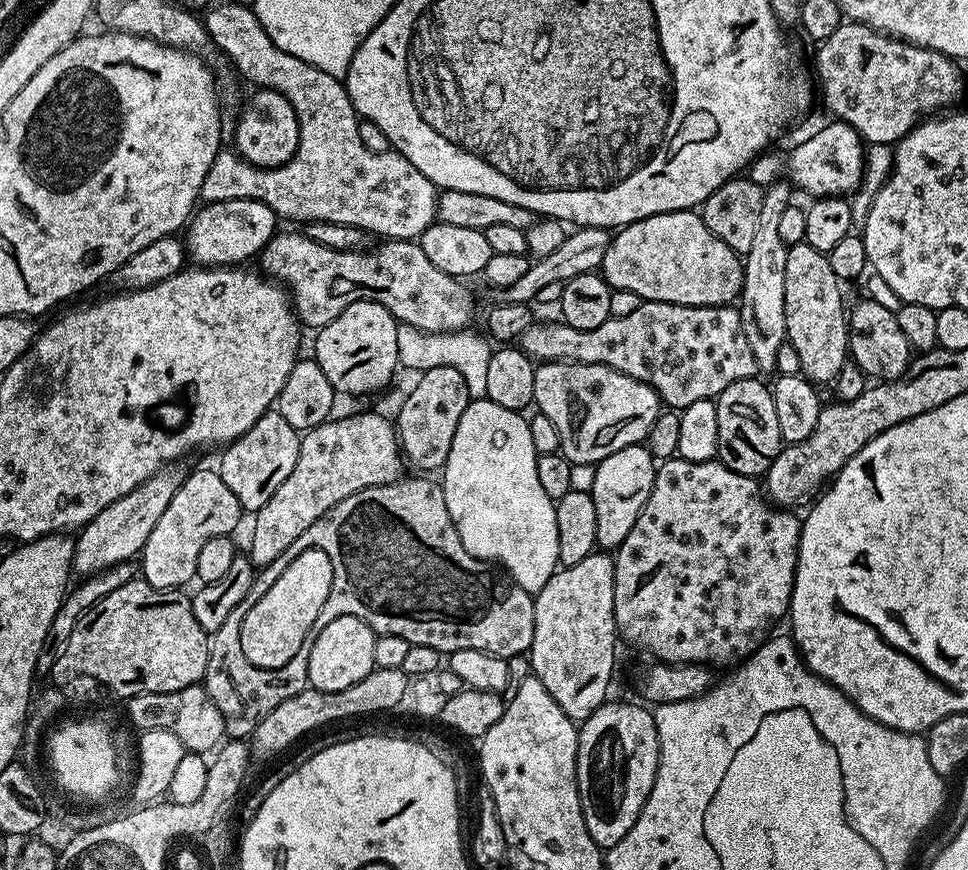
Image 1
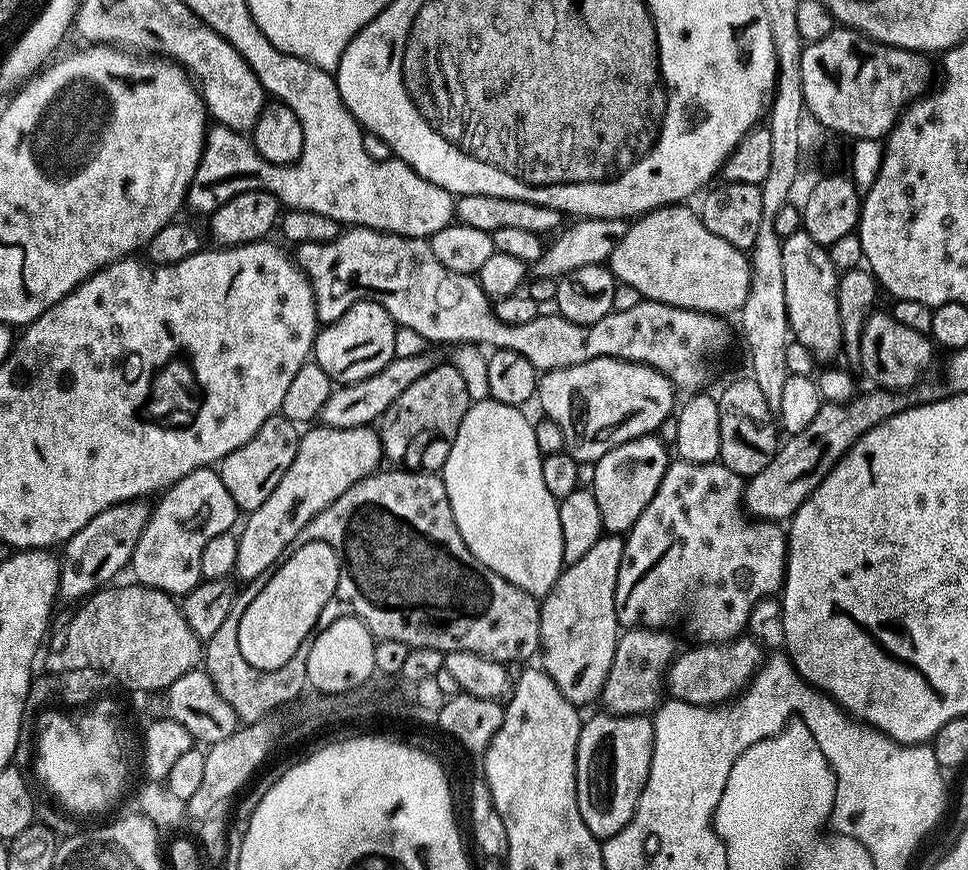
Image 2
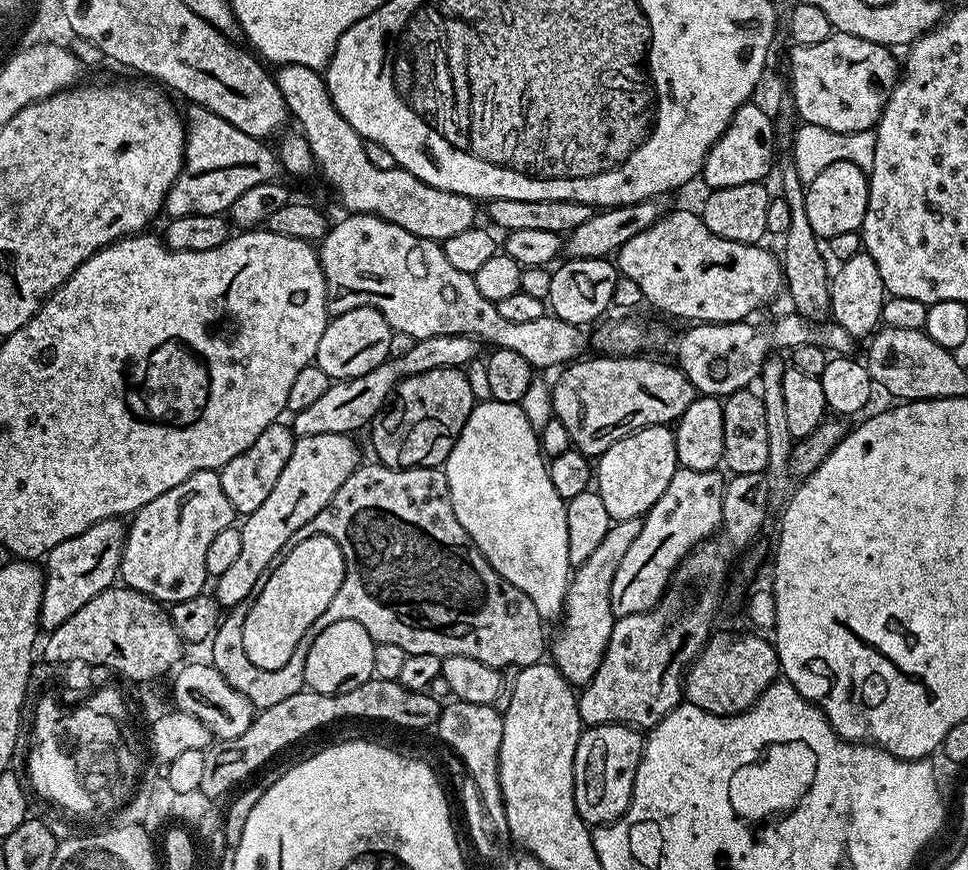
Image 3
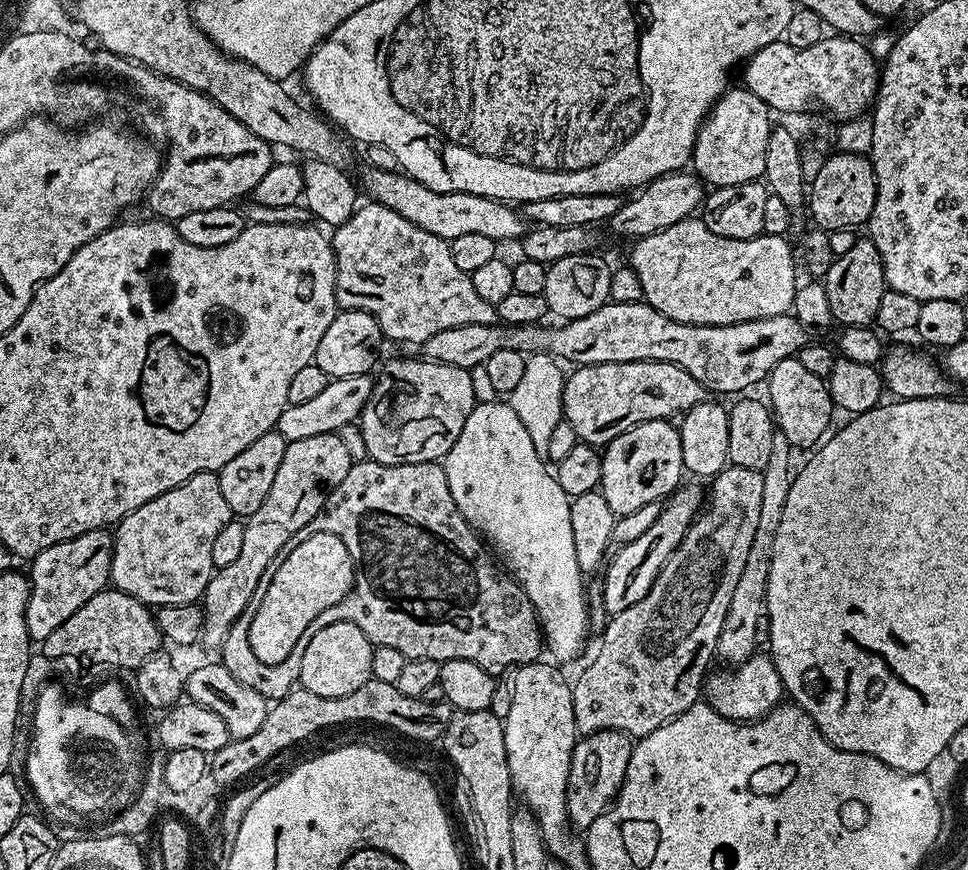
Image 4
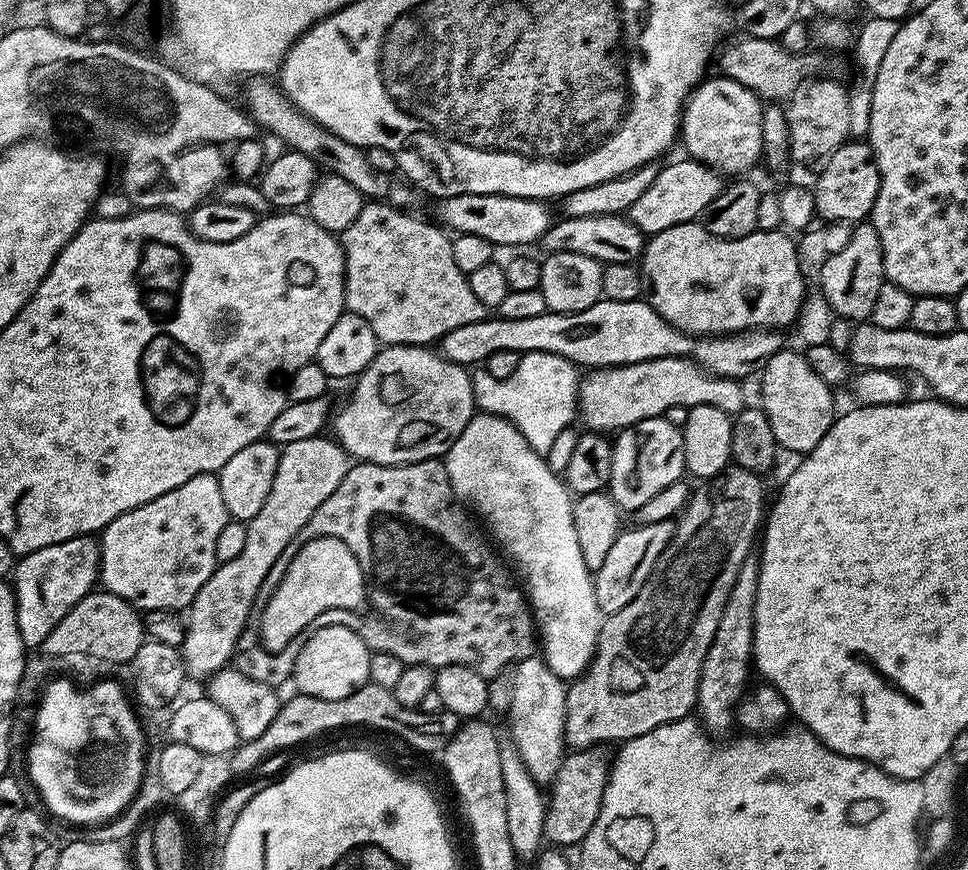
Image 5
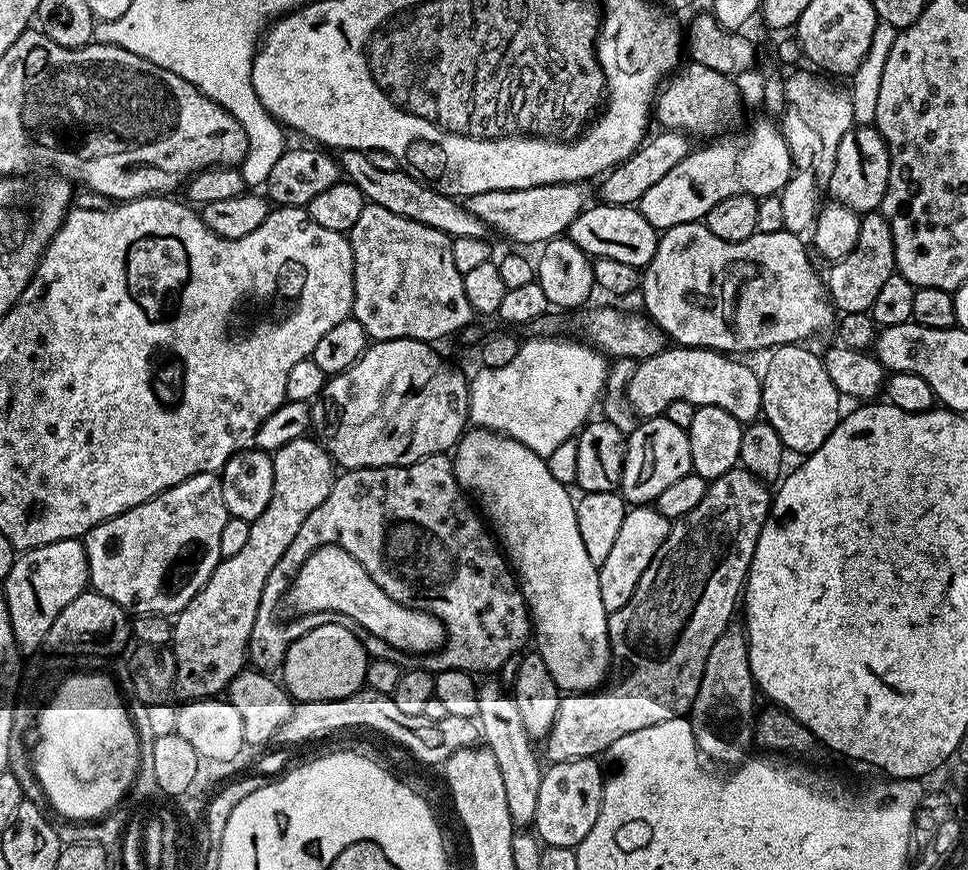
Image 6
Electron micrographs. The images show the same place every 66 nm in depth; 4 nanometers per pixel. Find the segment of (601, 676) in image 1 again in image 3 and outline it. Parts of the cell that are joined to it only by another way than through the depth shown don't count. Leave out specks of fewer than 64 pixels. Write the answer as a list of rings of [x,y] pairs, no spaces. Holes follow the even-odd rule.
[[[638,516],[615,521],[606,538],[602,538],[600,545],[595,548],[594,554],[590,554],[584,565],[571,573],[562,613],[564,625],[553,640],[551,637],[550,660],[573,686],[583,686],[591,682],[602,662],[614,623],[610,606],[610,586],[626,550],[630,550],[630,542],[634,542],[634,538],[642,534],[643,525],[643,519]]]

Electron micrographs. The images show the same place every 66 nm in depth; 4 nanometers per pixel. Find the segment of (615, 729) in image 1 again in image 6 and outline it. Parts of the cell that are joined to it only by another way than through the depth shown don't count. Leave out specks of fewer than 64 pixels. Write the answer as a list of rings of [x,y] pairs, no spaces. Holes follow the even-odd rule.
[[[599,759],[562,760],[545,767],[538,788],[538,806],[532,826],[535,835],[547,846],[576,848],[590,834],[602,810],[605,773],[600,773]]]

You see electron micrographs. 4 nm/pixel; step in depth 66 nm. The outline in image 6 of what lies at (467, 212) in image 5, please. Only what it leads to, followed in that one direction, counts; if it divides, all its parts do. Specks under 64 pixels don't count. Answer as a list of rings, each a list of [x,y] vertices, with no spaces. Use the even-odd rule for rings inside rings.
[[[583,183],[547,184],[522,190],[490,190],[467,197],[466,206],[493,233],[513,240],[513,245],[536,244],[543,246],[548,240],[563,237],[570,222],[589,207],[588,192]]]

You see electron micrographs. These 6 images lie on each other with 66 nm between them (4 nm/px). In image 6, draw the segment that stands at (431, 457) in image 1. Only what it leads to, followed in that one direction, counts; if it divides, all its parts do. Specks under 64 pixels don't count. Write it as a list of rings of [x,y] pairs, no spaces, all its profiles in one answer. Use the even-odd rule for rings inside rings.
[[[410,338],[378,340],[369,343],[367,350],[345,372],[335,373],[325,383],[311,405],[310,428],[315,439],[320,441],[341,469],[391,468],[394,464],[413,464],[425,460],[427,456],[439,456],[456,448],[470,424],[470,380],[454,365],[447,364],[432,348],[435,347],[431,343]]]

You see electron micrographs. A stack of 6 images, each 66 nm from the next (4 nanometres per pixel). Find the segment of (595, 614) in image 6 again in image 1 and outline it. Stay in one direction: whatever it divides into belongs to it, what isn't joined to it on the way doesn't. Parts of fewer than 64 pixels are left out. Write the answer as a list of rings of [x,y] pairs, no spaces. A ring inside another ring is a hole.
[[[487,398],[471,399],[459,419],[450,454],[442,469],[444,480],[440,482],[446,510],[450,510],[462,546],[482,561],[500,560],[501,566],[516,579],[513,580],[515,587],[533,594],[542,591],[560,564],[556,506],[538,480],[537,458],[525,415],[507,410]]]

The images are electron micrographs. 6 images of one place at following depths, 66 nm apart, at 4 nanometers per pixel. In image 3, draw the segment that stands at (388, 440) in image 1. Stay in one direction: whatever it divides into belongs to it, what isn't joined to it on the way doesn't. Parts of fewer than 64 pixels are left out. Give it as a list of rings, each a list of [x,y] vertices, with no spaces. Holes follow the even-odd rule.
[[[310,434],[299,437],[290,454],[290,462],[279,476],[274,490],[266,497],[266,502],[258,506],[258,510],[247,513],[243,517],[244,524],[239,525],[242,534],[242,551],[234,566],[229,566],[226,574],[215,577],[214,595],[221,609],[231,610],[235,608],[242,598],[249,596],[254,590],[254,582],[262,578],[262,570],[270,566],[270,562],[280,555],[282,546],[314,518],[338,494],[342,482],[350,478],[355,468],[362,463],[360,452],[351,435],[348,434]]]

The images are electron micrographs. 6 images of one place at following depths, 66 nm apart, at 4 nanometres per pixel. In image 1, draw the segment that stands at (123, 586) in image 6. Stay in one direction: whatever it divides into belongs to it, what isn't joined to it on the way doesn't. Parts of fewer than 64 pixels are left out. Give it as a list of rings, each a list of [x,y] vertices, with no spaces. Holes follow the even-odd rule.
[[[200,468],[197,472],[189,471],[184,477],[182,486],[178,486],[178,494],[170,498],[170,506],[158,518],[154,530],[150,530],[150,538],[146,538],[146,546],[138,557],[138,568],[142,578],[155,588],[180,590],[183,584],[193,583],[198,566],[198,553],[202,550],[202,542],[210,542],[215,536],[232,536],[240,524],[242,509],[238,498],[222,482],[219,471]]]

